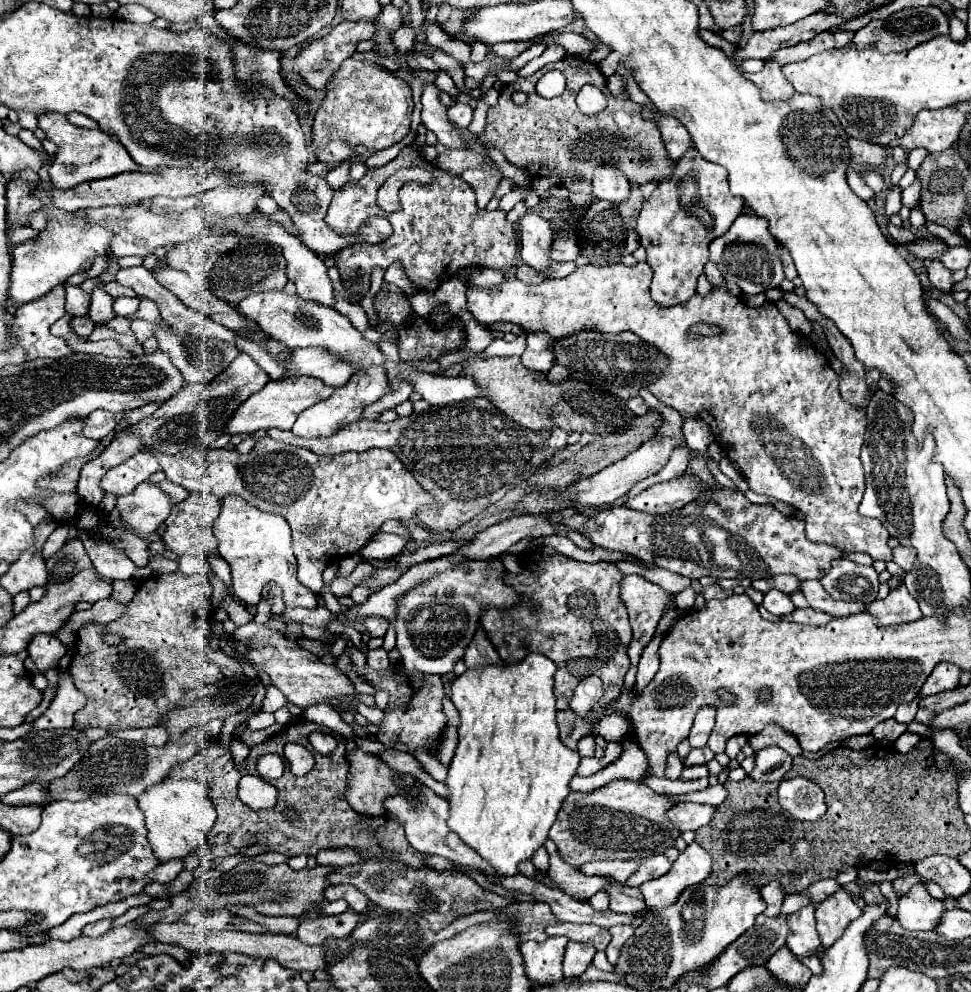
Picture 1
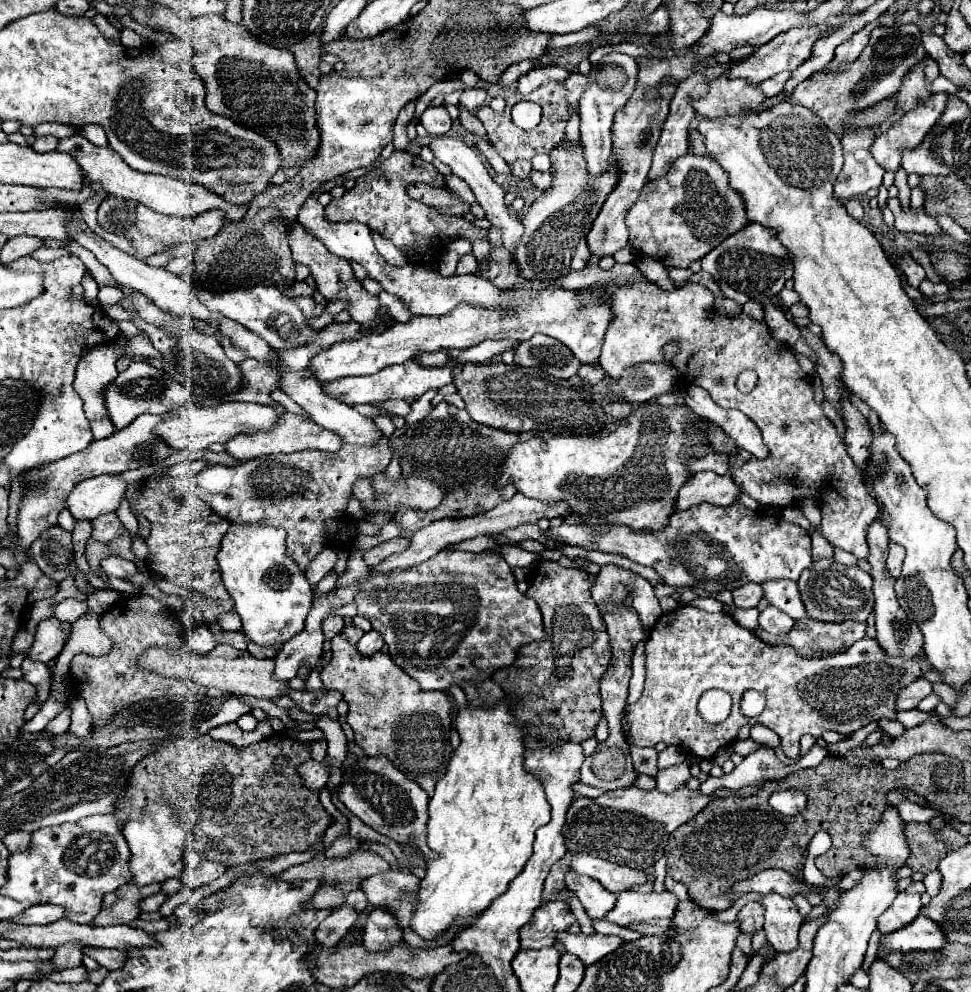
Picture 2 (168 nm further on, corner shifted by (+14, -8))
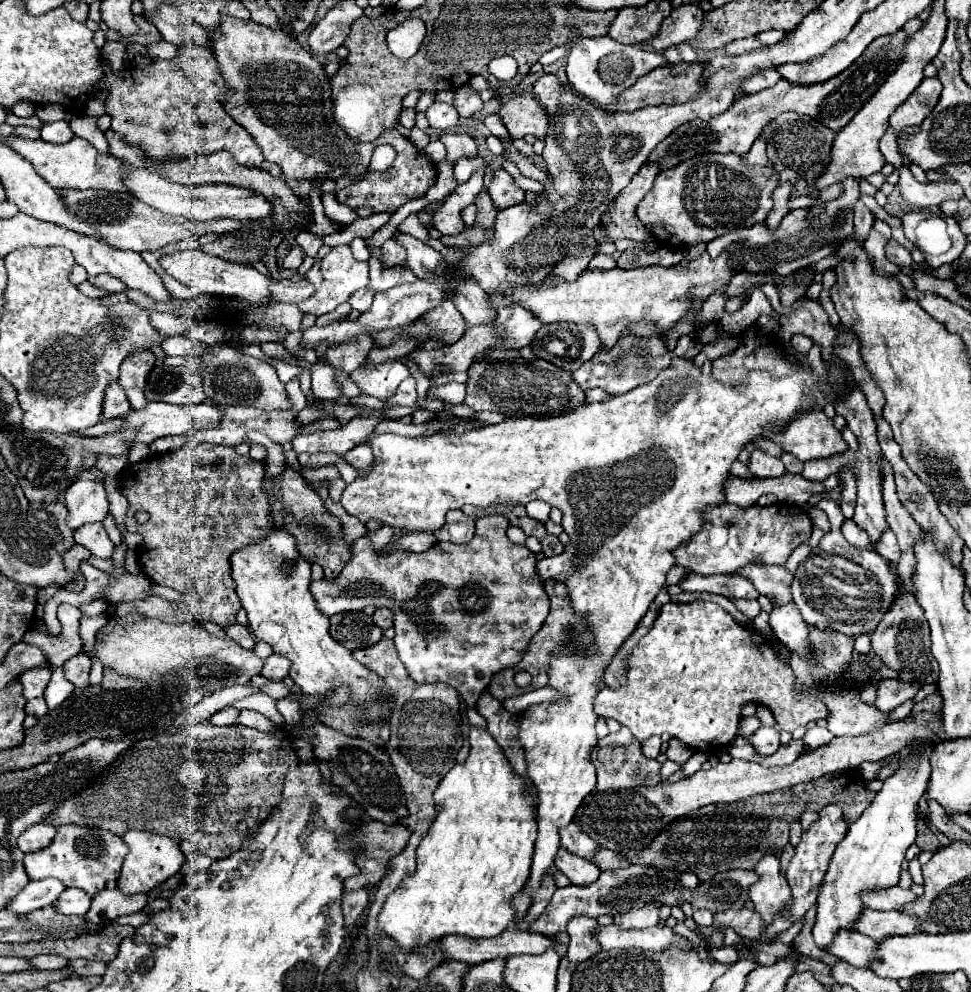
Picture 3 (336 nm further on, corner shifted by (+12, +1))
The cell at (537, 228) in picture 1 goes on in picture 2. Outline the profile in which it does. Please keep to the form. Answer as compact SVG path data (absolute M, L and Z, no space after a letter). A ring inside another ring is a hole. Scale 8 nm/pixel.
M434 137L434 139L428 143L428 147L430 147L430 151L434 153L436 159L440 159L442 163L446 163L446 165L452 169L454 175L458 175L460 179L464 179L464 181L470 185L470 189L472 189L474 195L476 195L478 205L486 211L488 221L490 221L492 225L496 225L496 227L502 229L502 245L504 245L510 253L514 253L516 243L518 243L518 239L520 239L522 233L524 233L524 225L520 223L518 215L510 213L508 207L504 205L504 189L502 189L498 183L494 183L494 179L490 177L488 169L484 167L482 159L478 157L478 153L476 153L470 145L466 145L462 139L452 139L452 137Z

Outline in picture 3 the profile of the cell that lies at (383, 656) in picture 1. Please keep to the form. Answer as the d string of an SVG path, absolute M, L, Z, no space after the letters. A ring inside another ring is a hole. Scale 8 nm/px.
M376 608L372 618L376 620L378 626L384 626L384 630L392 628L392 610L390 608Z

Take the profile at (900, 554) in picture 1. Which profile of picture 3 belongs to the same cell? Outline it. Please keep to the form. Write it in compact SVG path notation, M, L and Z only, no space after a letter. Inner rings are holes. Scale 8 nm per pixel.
M886 530L880 540L874 544L876 552L882 554L884 558L888 558L892 564L896 564L900 560L900 548L896 542L896 534L892 534L892 530Z

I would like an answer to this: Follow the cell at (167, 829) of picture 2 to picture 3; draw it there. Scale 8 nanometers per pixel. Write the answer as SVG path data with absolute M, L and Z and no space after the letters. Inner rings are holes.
M130 830L122 838L124 838L124 844L128 846L128 854L126 854L122 870L120 870L118 888L124 890L124 894L148 894L158 884L162 884L170 876L174 876L186 862L186 856L178 848L178 842L168 836L148 834L142 830Z

